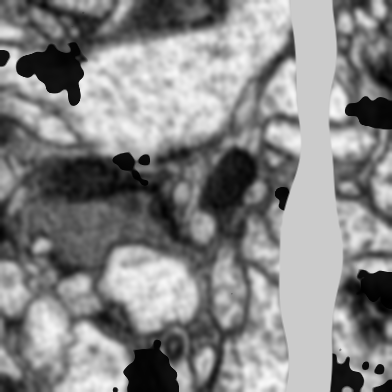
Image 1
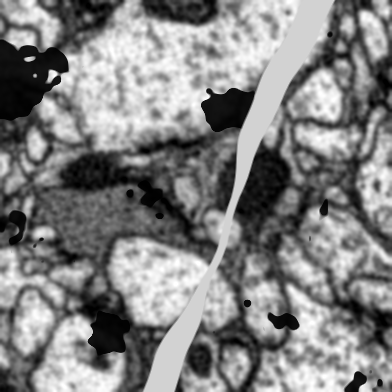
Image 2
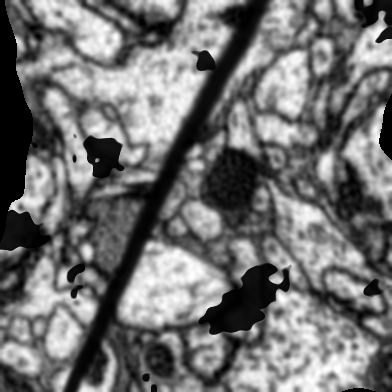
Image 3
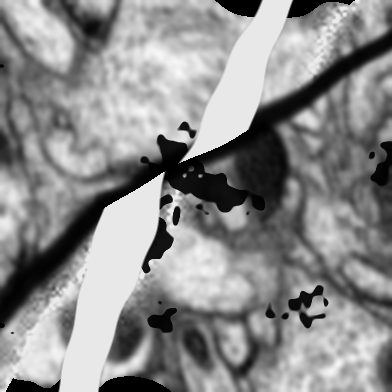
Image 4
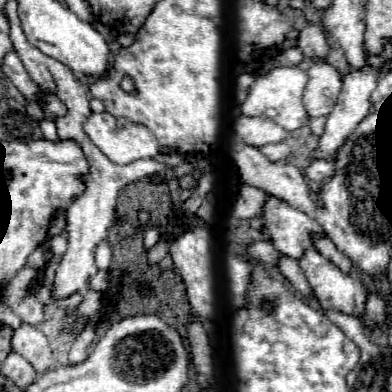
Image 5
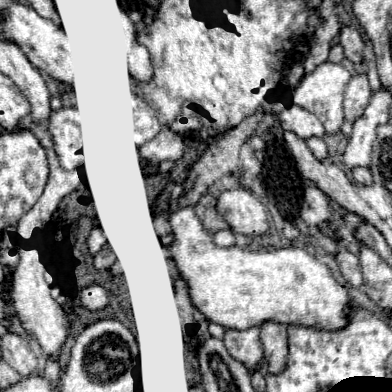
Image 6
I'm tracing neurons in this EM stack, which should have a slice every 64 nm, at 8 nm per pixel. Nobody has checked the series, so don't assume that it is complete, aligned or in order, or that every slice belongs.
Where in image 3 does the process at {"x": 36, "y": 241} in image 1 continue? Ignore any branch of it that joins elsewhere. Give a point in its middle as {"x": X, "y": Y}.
{"x": 85, "y": 250}

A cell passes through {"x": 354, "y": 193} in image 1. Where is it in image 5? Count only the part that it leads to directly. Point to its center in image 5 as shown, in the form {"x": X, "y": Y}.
{"x": 319, "y": 171}

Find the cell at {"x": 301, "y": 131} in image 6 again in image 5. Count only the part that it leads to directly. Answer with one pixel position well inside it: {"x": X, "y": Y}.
{"x": 258, "y": 132}

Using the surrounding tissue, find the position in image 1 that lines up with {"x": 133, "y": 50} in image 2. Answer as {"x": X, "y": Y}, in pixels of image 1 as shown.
{"x": 128, "y": 62}

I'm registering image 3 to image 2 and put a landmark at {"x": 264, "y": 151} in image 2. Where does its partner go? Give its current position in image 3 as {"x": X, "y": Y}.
{"x": 232, "y": 148}

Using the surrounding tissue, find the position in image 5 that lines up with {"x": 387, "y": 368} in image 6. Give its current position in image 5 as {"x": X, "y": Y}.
{"x": 351, "y": 382}

